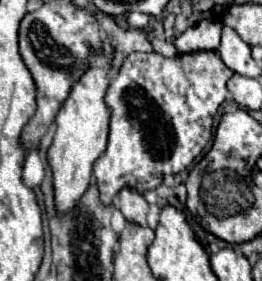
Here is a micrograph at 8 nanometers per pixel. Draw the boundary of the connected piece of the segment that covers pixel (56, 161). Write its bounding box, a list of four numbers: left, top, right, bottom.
[48,50,112,216]

